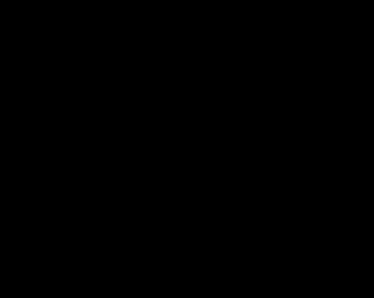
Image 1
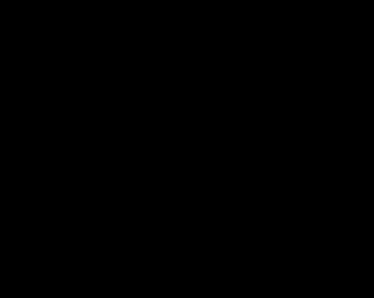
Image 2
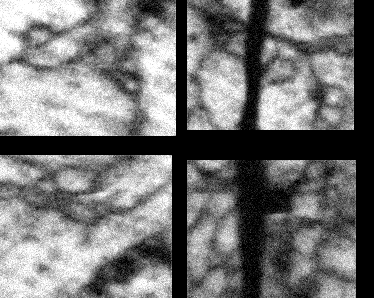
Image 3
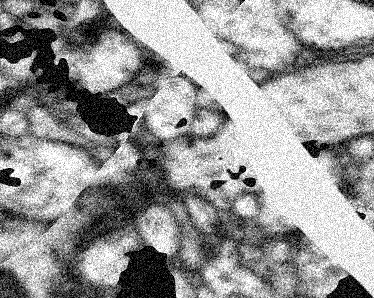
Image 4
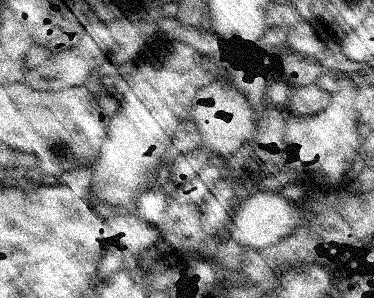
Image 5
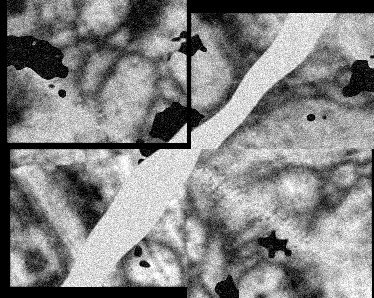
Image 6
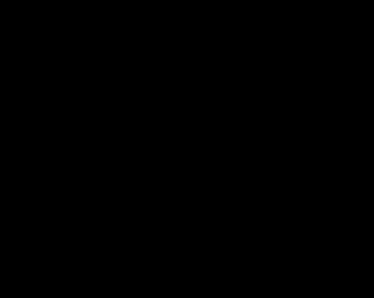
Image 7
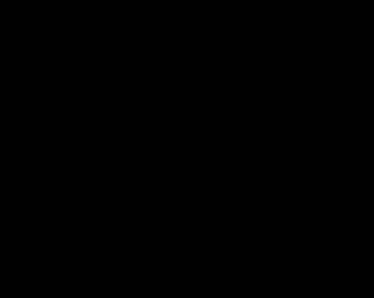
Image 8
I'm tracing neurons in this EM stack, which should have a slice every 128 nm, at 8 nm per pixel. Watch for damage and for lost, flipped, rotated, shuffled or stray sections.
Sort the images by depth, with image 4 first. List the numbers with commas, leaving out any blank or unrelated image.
4, 6, 3, 5

